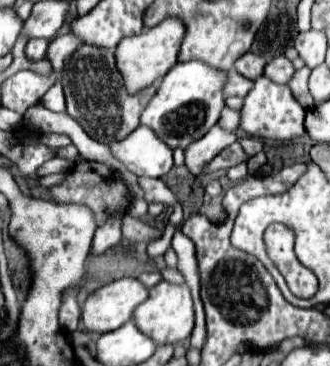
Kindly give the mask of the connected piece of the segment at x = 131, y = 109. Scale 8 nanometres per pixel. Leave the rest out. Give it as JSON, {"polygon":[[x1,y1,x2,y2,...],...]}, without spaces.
{"polygon":[[87,43,79,45,75,53,65,61,61,83,65,89,67,113,85,129,91,139,105,145,125,139,131,131,135,131,135,127,139,127,139,117,157,91,157,85,151,85,135,95,129,95,123,77,115,67,113,51]]}

